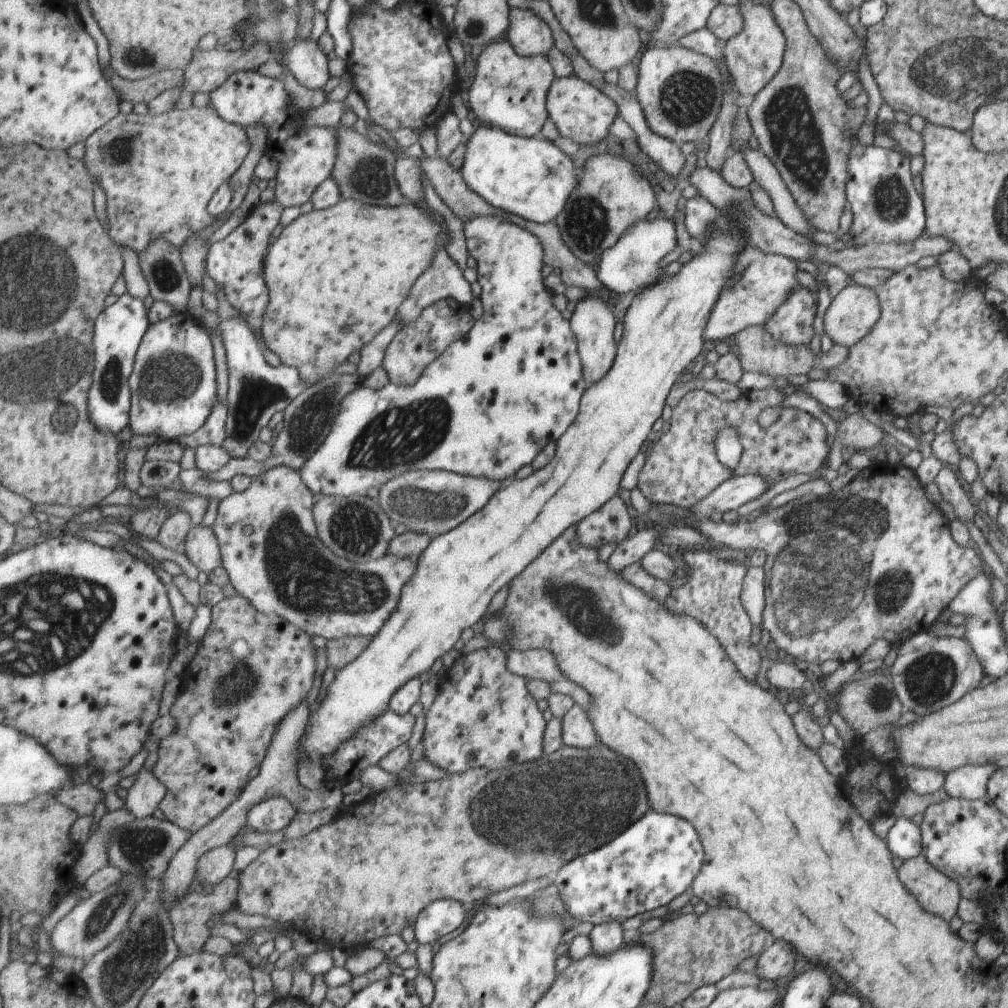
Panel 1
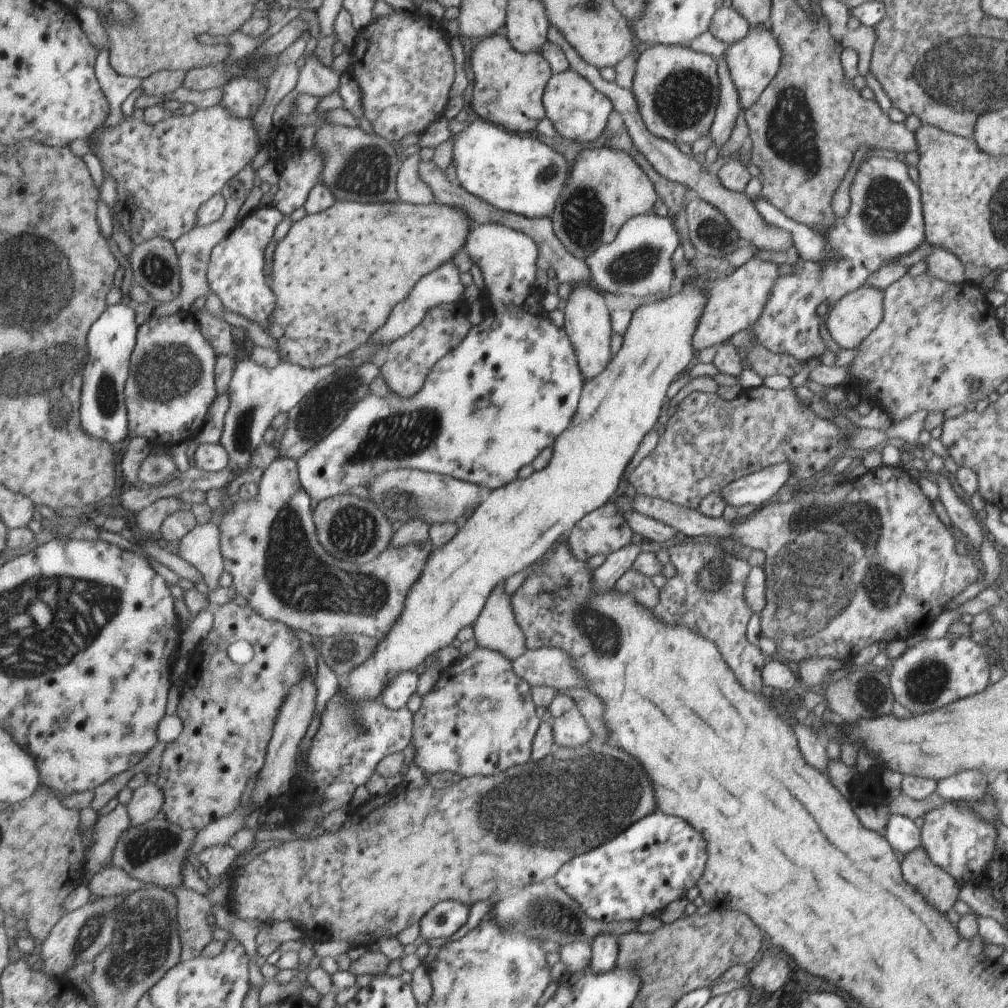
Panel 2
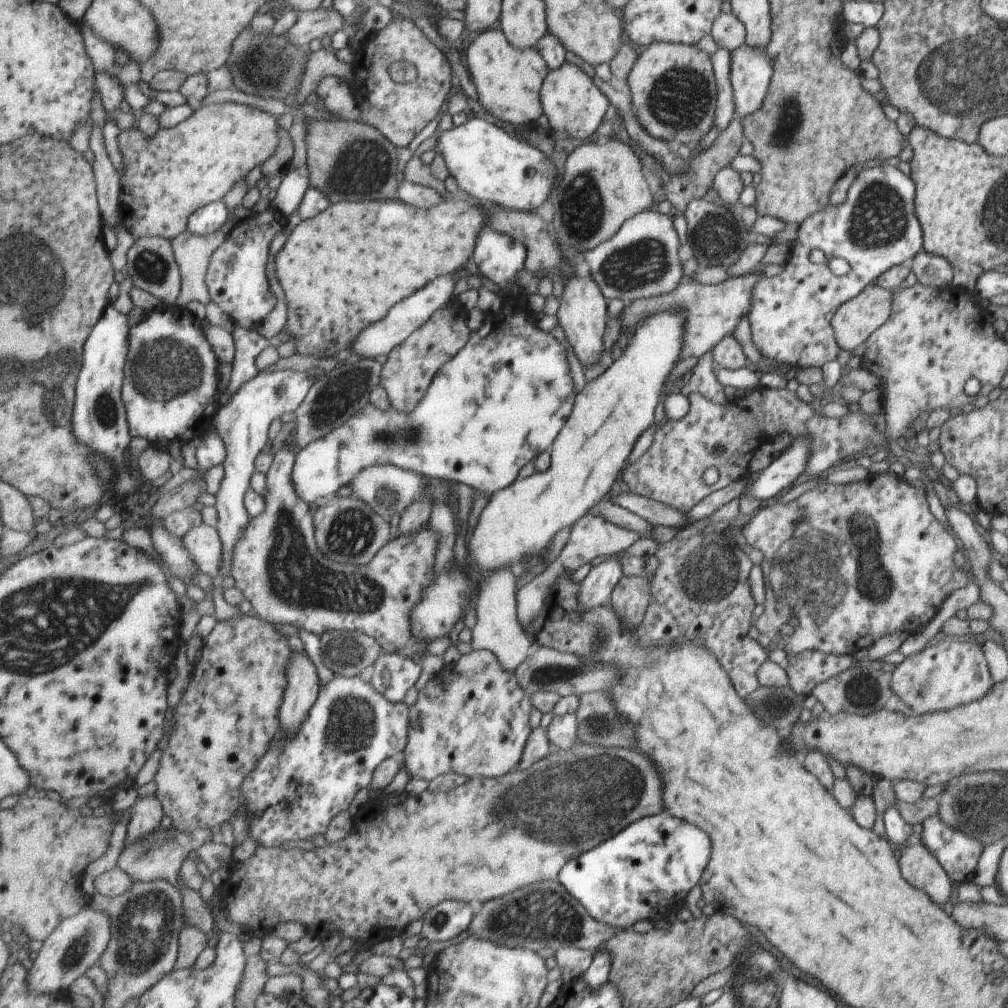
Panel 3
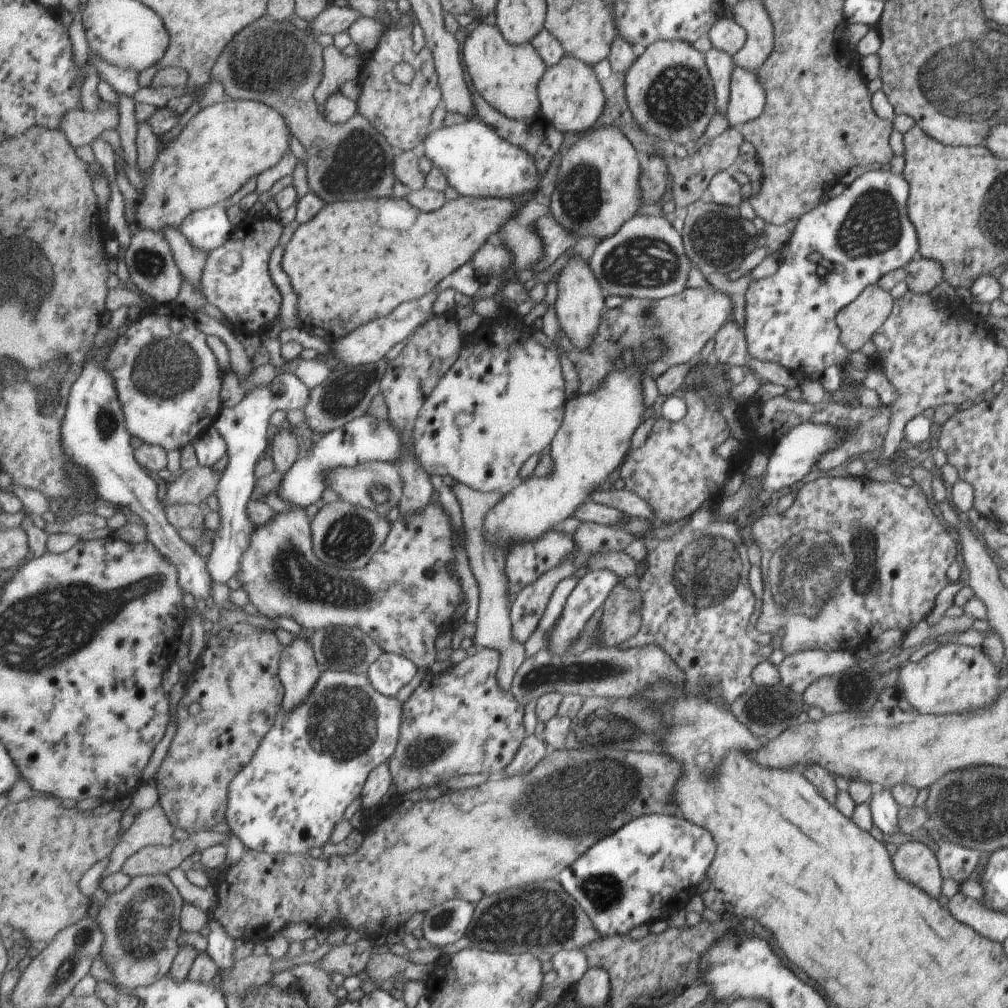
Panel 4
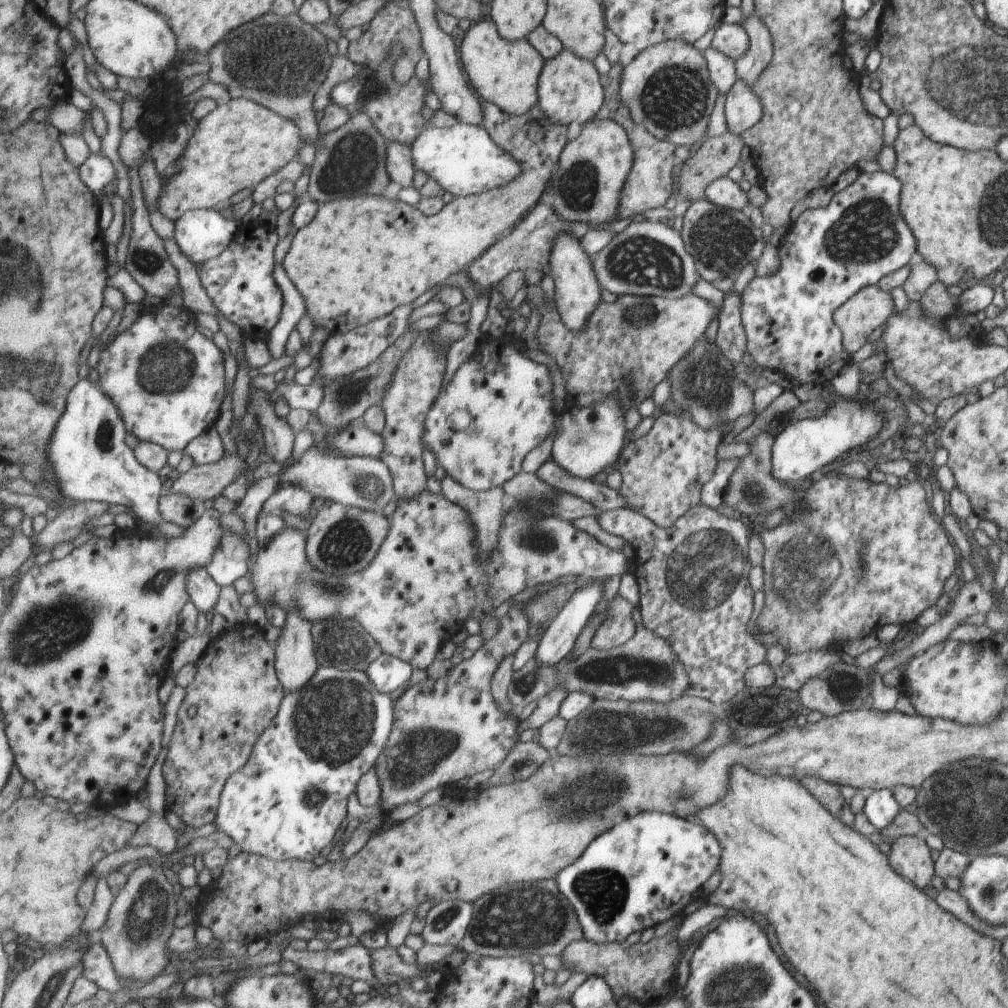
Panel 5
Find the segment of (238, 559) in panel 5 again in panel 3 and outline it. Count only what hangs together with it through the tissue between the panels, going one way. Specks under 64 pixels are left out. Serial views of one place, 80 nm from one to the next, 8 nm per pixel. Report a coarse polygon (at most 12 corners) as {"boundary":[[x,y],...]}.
{"boundary":[[260,372],[215,419],[228,451],[215,495],[223,577],[249,526],[245,494],[269,426],[319,380]]}

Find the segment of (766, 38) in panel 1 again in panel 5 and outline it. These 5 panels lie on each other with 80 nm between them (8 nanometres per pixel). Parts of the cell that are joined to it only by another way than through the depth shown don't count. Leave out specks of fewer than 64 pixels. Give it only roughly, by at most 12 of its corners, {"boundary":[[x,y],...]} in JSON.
{"boundary":[[738,79],[726,93],[726,130],[740,137],[760,120],[760,99]]}

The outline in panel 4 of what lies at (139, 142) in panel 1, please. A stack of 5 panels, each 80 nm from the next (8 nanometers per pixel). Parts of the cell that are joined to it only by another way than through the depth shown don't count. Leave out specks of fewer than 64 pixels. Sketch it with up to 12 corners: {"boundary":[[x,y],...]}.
{"boundary":[[226,97],[144,179],[134,230],[178,228],[277,166],[279,110]]}

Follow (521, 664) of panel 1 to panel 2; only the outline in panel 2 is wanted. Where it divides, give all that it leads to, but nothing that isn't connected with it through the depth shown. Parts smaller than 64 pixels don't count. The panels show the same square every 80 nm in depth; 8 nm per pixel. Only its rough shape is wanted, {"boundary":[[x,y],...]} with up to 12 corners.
{"boundary":[[557,648],[529,649],[513,660],[532,686],[585,689],[585,678]]}

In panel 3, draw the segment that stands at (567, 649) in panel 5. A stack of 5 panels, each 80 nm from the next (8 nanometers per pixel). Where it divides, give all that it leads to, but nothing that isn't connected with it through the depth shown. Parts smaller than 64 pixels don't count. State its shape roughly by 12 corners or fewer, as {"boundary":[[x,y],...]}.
{"boundary":[[614,555],[596,561],[581,580],[577,608],[609,601],[623,576]]}

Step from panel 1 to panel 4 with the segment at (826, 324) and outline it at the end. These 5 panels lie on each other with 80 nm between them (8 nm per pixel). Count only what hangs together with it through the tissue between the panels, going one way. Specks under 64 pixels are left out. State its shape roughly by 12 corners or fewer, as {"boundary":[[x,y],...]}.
{"boundary":[[874,284],[837,314],[841,342],[859,351],[895,306]]}

